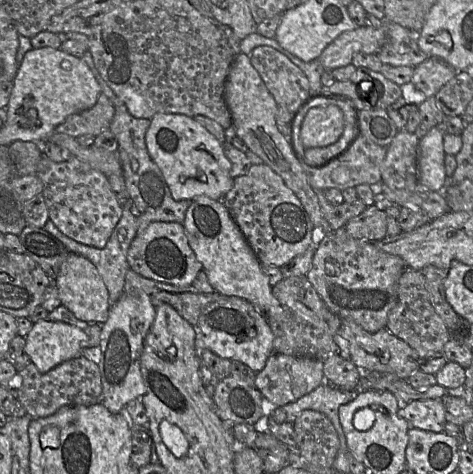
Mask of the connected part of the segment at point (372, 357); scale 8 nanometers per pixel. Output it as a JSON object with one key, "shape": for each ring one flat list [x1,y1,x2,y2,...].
{"shape":[[340,318,340,325,334,335,338,354,353,362,362,371,377,371,396,374,407,380,420,369,421,357,409,344,384,328,378,332,368,332,355,322]]}

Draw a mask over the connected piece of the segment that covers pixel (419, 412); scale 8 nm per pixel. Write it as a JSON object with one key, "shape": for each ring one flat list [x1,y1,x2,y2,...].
{"shape":[[442,398,402,403,399,415,406,419,411,427,427,431,444,432,447,424]]}

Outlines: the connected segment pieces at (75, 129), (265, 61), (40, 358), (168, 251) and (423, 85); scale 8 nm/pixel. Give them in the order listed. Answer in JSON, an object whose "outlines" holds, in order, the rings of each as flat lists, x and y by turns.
{"outlines":[[[101,93,93,107,70,115,56,127,55,132,74,138,83,135,97,136,110,128,114,114,113,104,104,93]],[[270,46,254,48,249,57,278,106,298,112,311,96,309,81,302,70]],[[61,321,34,322,25,339,24,352,40,373,46,373,65,361,92,353,86,332]],[[152,222,147,225,132,241,127,261,130,270,139,275,174,286,192,285,198,273,203,270,189,245,183,225,177,222]],[[429,57,414,70,412,83,425,97,433,97,457,73,457,70,435,57]]]}

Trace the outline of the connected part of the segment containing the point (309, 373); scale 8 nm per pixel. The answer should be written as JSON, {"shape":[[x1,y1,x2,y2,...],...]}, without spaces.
{"shape":[[273,352,265,367,256,373,254,387,270,402,277,406,285,406,311,392,323,382,325,377,321,360]]}

